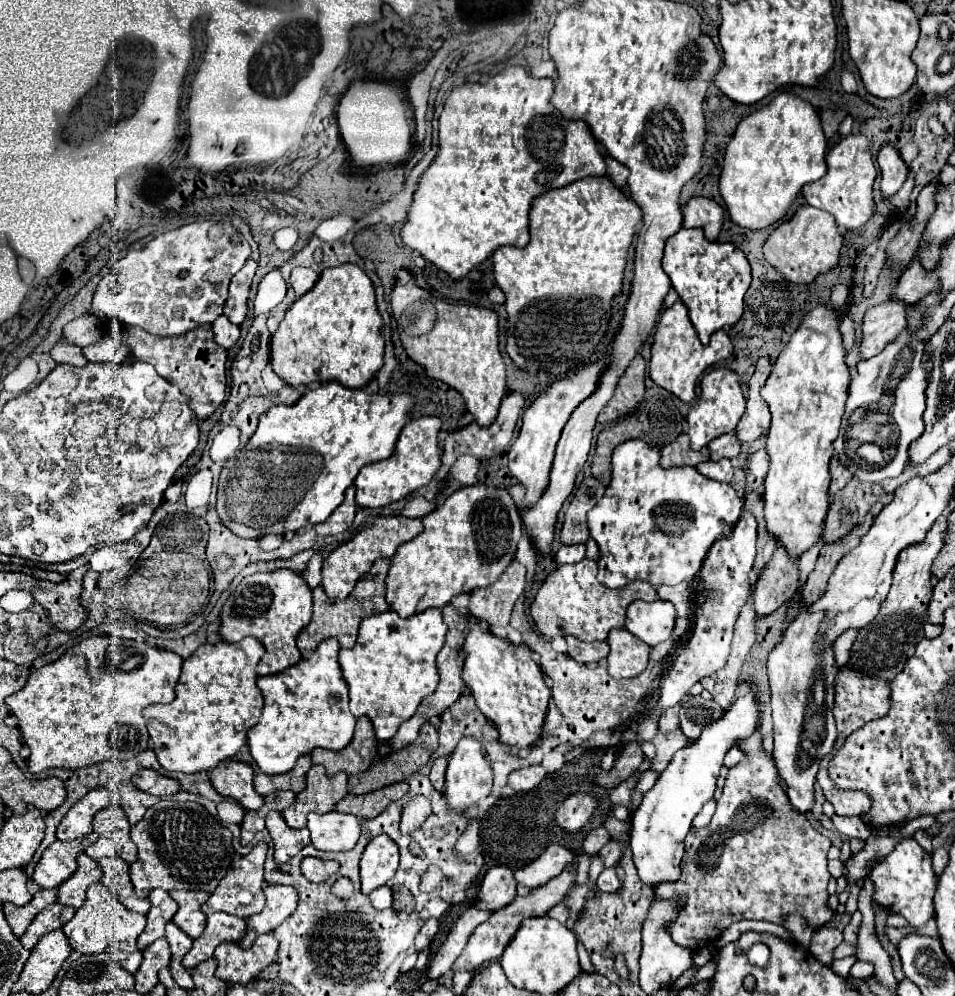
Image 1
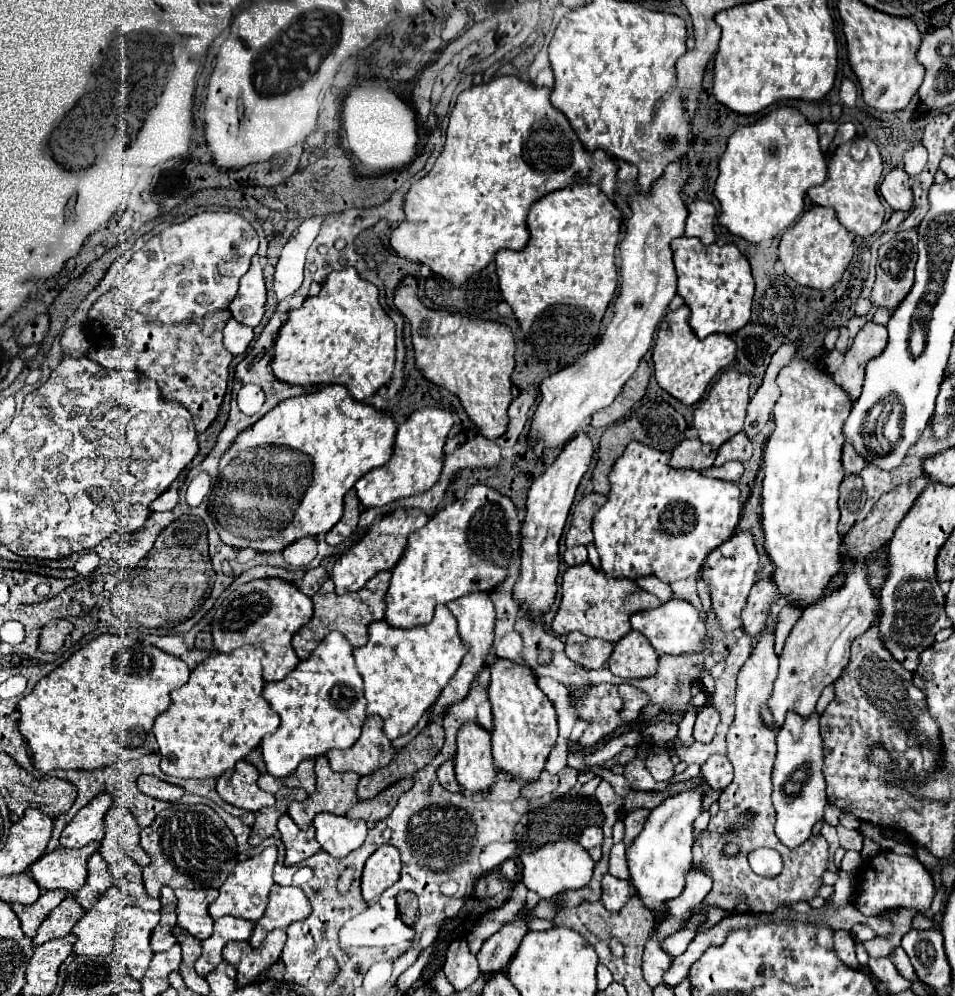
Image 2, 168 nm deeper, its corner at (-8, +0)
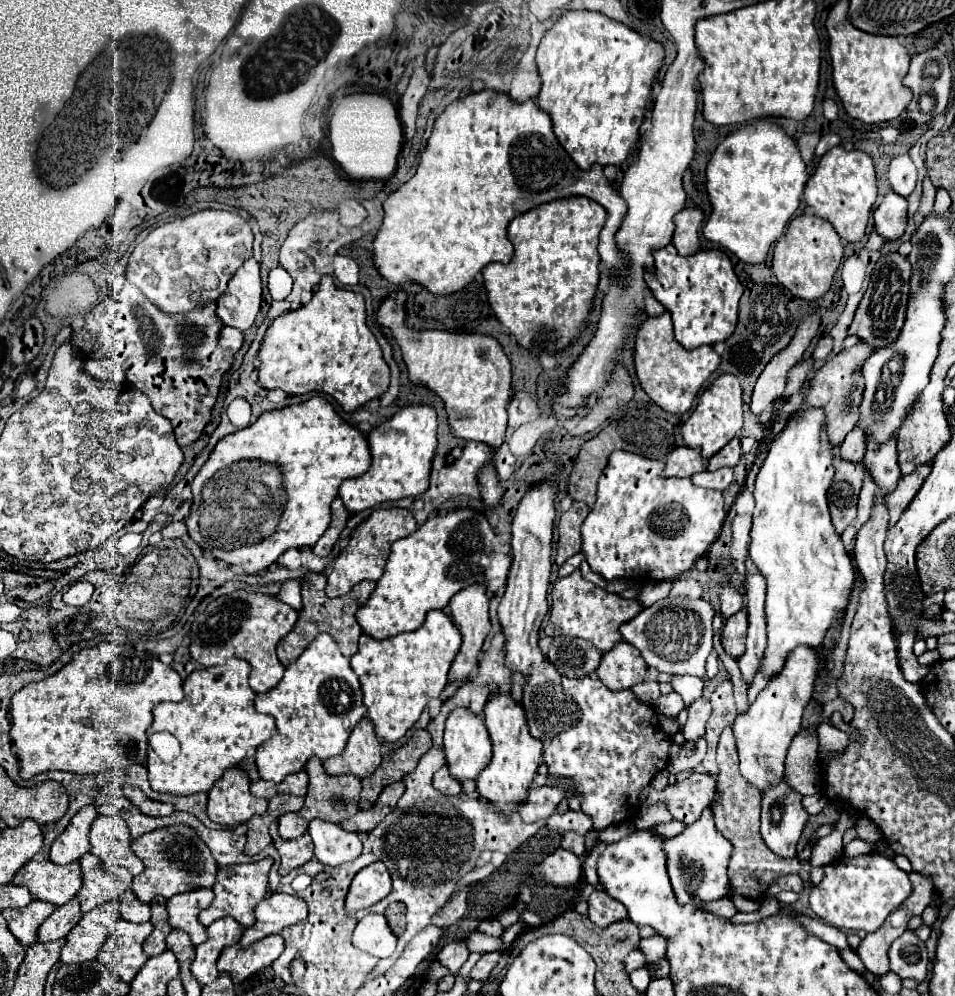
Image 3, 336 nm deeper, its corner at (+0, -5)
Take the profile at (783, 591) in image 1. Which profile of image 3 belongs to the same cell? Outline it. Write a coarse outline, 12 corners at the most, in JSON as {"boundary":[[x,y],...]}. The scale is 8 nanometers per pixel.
{"boundary":[[747,609],[731,615],[723,627],[723,647],[741,657],[747,635]]}

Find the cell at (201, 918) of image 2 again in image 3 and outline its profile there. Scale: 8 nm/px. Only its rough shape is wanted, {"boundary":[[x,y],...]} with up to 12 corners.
{"boundary":[[211,889],[179,893],[167,901],[169,925],[207,939],[197,915],[213,901]]}

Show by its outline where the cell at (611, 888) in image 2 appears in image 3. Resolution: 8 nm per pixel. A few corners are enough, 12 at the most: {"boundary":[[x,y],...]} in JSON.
{"boundary":[[603,889],[589,895],[589,919],[607,927],[627,909]]}

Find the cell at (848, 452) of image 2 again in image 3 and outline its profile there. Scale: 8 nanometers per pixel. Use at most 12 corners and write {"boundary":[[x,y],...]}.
{"boundary":[[853,429],[839,445],[839,457],[861,463],[865,435]]}

